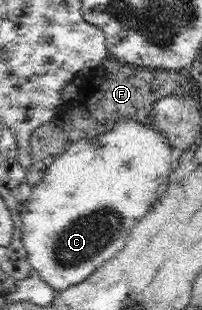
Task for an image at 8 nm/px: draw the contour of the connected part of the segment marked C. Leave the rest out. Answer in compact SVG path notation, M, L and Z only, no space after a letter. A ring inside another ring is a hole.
M129 117L119 118L113 125L111 130L106 133L100 134L95 137L83 137L79 142L70 144L65 151L54 158L53 163L47 168L45 177L40 184L32 187L32 194L27 200L27 203L22 207L20 212L20 219L22 228L22 244L25 246L27 253L27 260L33 271L39 277L41 277L51 288L54 288L57 292L63 291L73 284L79 284L83 280L87 280L90 274L93 274L103 262L113 258L119 253L123 246L115 246L115 242L119 242L123 238L123 243L127 236L131 233L131 230L147 212L150 212L149 208L152 208L151 204L155 203L161 194L162 188L168 184L168 179L179 164L178 156L171 148L169 139L159 131L159 129L153 126L144 125Z

